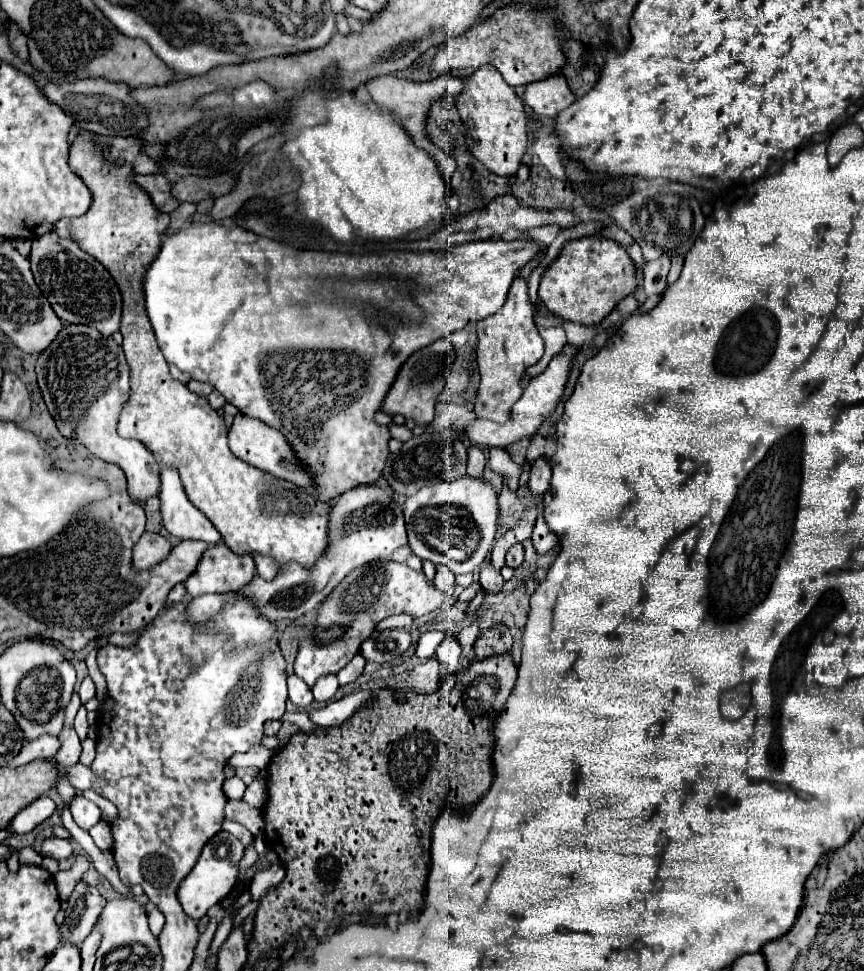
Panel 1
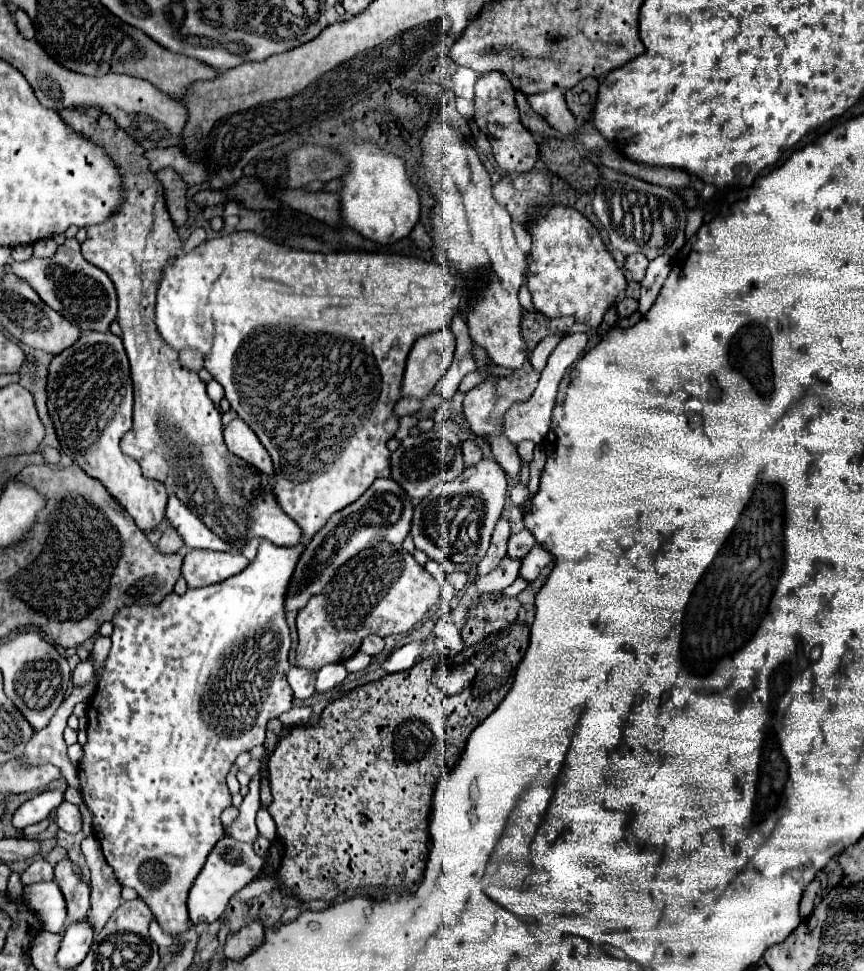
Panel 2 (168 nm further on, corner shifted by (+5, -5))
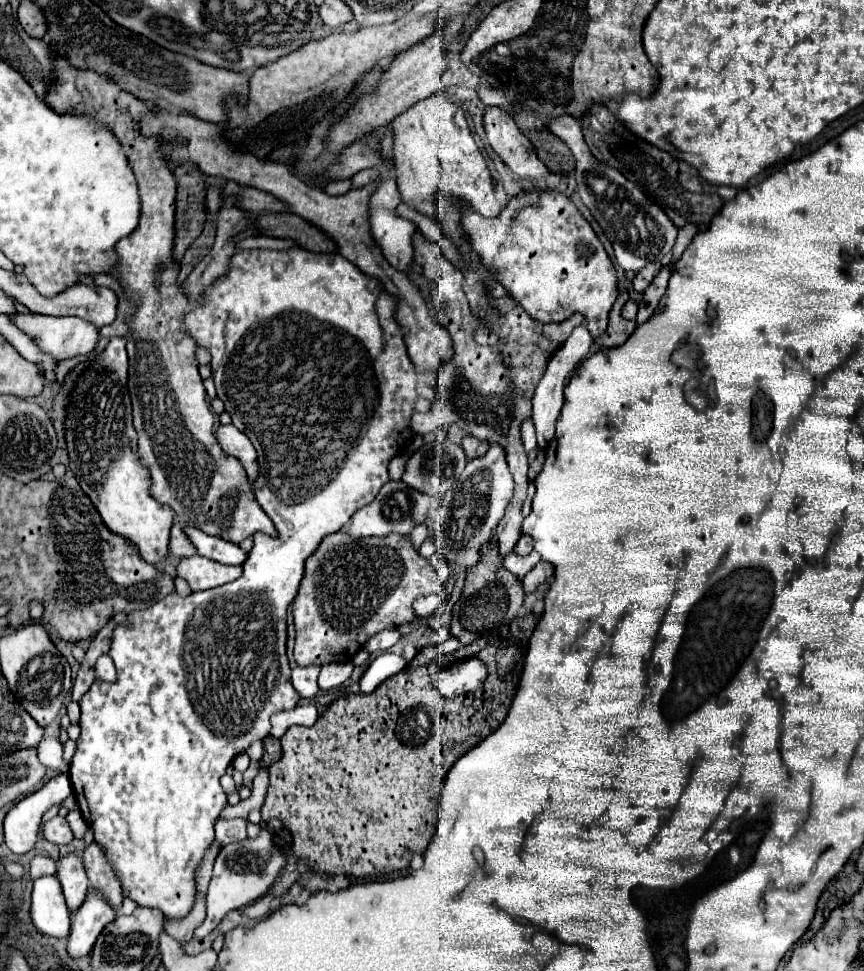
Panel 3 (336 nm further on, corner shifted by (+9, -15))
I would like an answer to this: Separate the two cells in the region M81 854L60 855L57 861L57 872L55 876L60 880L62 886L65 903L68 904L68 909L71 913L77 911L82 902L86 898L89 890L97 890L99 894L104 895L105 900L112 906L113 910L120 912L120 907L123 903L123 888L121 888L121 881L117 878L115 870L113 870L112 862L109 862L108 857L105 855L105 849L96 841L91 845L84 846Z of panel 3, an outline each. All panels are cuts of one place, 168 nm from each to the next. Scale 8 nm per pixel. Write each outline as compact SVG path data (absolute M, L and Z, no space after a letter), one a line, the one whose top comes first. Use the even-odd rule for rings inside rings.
M94 841L91 845L84 846L83 850L86 850L81 851L81 855L89 880L89 890L97 890L99 894L104 895L113 910L120 912L123 903L123 888L113 870L112 862L109 862L105 855L104 847Z
M70 853L66 857L64 854L60 855L55 876L60 880L69 911L77 911L89 891L83 856L80 853Z

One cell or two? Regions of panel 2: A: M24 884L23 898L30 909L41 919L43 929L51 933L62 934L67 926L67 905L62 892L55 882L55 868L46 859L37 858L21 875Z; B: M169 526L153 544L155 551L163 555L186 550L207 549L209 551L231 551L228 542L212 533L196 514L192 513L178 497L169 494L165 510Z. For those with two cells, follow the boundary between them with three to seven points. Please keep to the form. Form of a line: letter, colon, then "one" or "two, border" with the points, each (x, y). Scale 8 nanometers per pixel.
A: two, border (54, 880), (34, 882), (25, 886)
B: two, border (169, 526), (179, 534), (185, 548)

